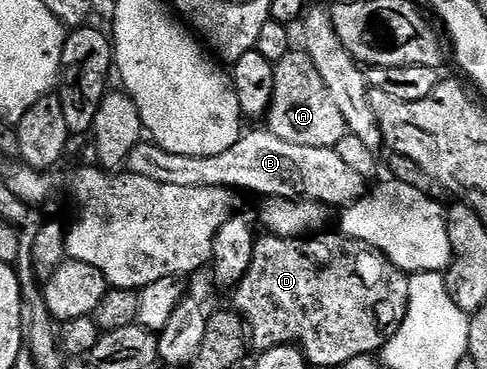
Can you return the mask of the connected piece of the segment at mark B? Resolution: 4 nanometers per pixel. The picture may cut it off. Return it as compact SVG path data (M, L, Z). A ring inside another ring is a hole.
M260 128L245 131L230 150L222 150L222 154L213 156L170 154L170 150L162 150L155 142L141 142L130 150L126 168L131 175L150 178L150 182L163 182L165 186L241 188L244 192L258 192L264 198L303 198L325 206L347 206L365 195L366 179L353 171L335 148L297 146Z

